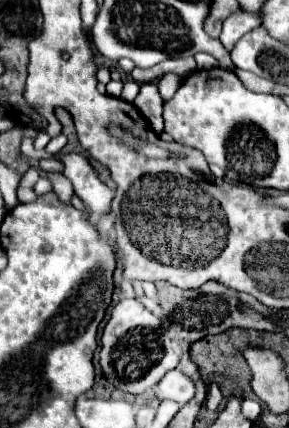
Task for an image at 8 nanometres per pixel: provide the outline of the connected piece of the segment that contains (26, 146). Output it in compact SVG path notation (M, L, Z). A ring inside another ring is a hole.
M24 138L24 140L22 140L20 151L32 158L38 158L38 160L40 160L40 158L56 158L56 156L44 152L44 150L42 150L42 152L36 152L34 149L34 139L32 138Z

